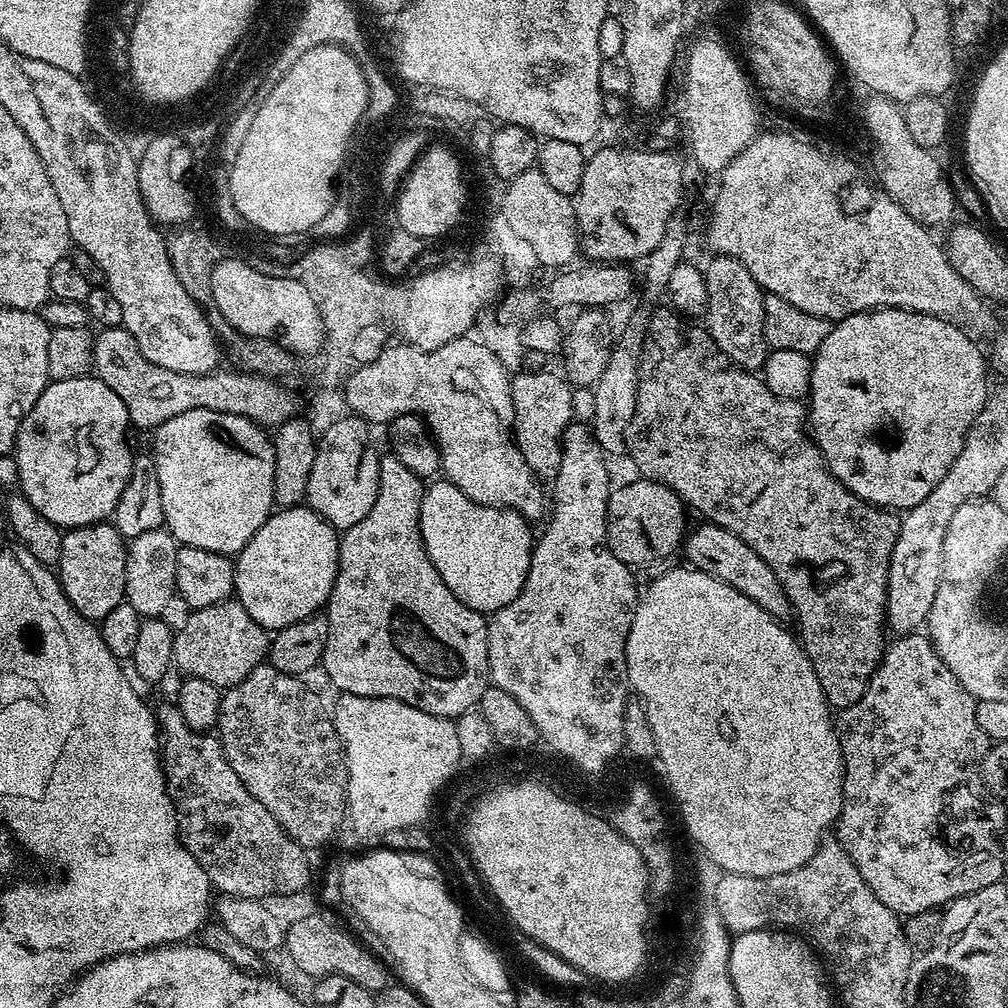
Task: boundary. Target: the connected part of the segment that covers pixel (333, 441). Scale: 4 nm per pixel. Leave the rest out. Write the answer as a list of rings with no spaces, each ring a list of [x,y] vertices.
[[[347,414],[323,432],[316,445],[314,470],[310,470],[310,482],[306,482],[304,498],[307,507],[314,509],[326,522],[330,522],[332,528],[337,530],[358,526],[358,522],[362,522],[362,518],[370,514],[371,508],[374,507],[374,498],[378,498],[381,453],[376,452],[375,446],[372,445],[372,436],[368,431],[370,431],[370,425],[367,420],[355,414]]]

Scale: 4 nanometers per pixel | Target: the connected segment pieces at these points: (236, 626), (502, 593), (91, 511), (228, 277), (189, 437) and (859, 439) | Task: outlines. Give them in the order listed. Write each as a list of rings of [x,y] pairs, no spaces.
[[[229,598],[222,601],[221,604],[198,608],[187,614],[189,615],[188,621],[178,628],[174,642],[174,664],[177,669],[180,667],[185,672],[183,674],[185,677],[200,678],[218,689],[227,690],[238,682],[242,682],[246,678],[246,674],[253,672],[257,666],[265,663],[270,647],[269,633],[258,622],[254,622],[254,618],[250,618],[250,614],[246,614],[246,610],[240,605],[239,600]]]
[[[446,478],[432,483],[424,489],[420,533],[434,570],[442,574],[442,582],[463,604],[481,614],[491,614],[514,602],[532,561],[534,532],[532,536],[529,521],[513,508],[495,508],[466,498]]]
[[[94,374],[52,380],[34,402],[16,439],[18,488],[61,530],[107,521],[126,490],[134,451],[128,445],[130,421],[122,398]]]
[[[224,258],[216,265],[214,278],[210,278],[210,290],[214,294],[214,307],[220,311],[222,318],[226,318],[226,322],[244,336],[273,340],[300,358],[309,352],[310,346],[318,343],[316,311],[304,312],[311,301],[287,274],[278,280],[264,280],[258,273],[250,271],[247,259]]]
[[[186,410],[186,414],[178,414],[178,418],[170,418],[170,422],[162,422],[160,428],[155,429],[156,441],[150,449],[156,461],[158,486],[162,486],[162,514],[164,515],[164,528],[176,539],[177,545],[198,550],[210,550],[223,556],[235,557],[254,538],[254,534],[267,522],[274,511],[276,499],[274,498],[274,446],[273,437],[268,436],[263,427],[255,424],[250,418],[242,418],[238,414],[222,414],[218,410]]]
[[[876,308],[873,312],[859,312],[833,323],[830,334],[826,334],[826,342],[822,342],[812,360],[812,377],[806,397],[806,416],[810,421],[812,439],[820,448],[820,453],[824,455],[825,464],[835,474],[836,480],[842,482],[842,486],[849,488],[858,498],[876,504],[879,508],[907,510],[918,506],[918,502],[922,502],[922,498],[926,498],[926,494],[930,494],[930,490],[934,490],[934,486],[938,486],[938,482],[946,478],[946,470],[954,466],[954,458],[958,458],[966,442],[966,434],[974,418],[978,418],[990,391],[990,383],[988,384],[987,378],[984,377],[990,372],[985,353],[983,356],[979,346],[971,339],[975,340],[965,329],[959,328],[957,324],[951,324],[949,320],[901,308]]]

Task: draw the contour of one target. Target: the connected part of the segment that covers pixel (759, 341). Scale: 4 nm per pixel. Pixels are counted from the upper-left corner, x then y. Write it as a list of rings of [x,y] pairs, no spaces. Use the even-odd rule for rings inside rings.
[[[713,255],[708,268],[703,269],[708,307],[706,327],[714,342],[730,358],[733,364],[745,370],[760,370],[770,351],[764,340],[764,298],[765,293],[754,282],[750,270],[729,256]]]

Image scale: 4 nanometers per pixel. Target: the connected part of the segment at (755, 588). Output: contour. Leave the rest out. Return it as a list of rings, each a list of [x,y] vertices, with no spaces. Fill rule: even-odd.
[[[700,522],[700,525],[694,528],[685,535],[682,545],[682,552],[688,555],[687,563],[691,567],[734,586],[734,590],[738,590],[738,594],[746,594],[750,602],[758,602],[758,606],[762,606],[766,614],[784,618],[784,615],[792,612],[792,604],[782,582],[778,582],[774,570],[770,570],[764,559],[749,544],[742,542],[738,534],[711,522]]]

